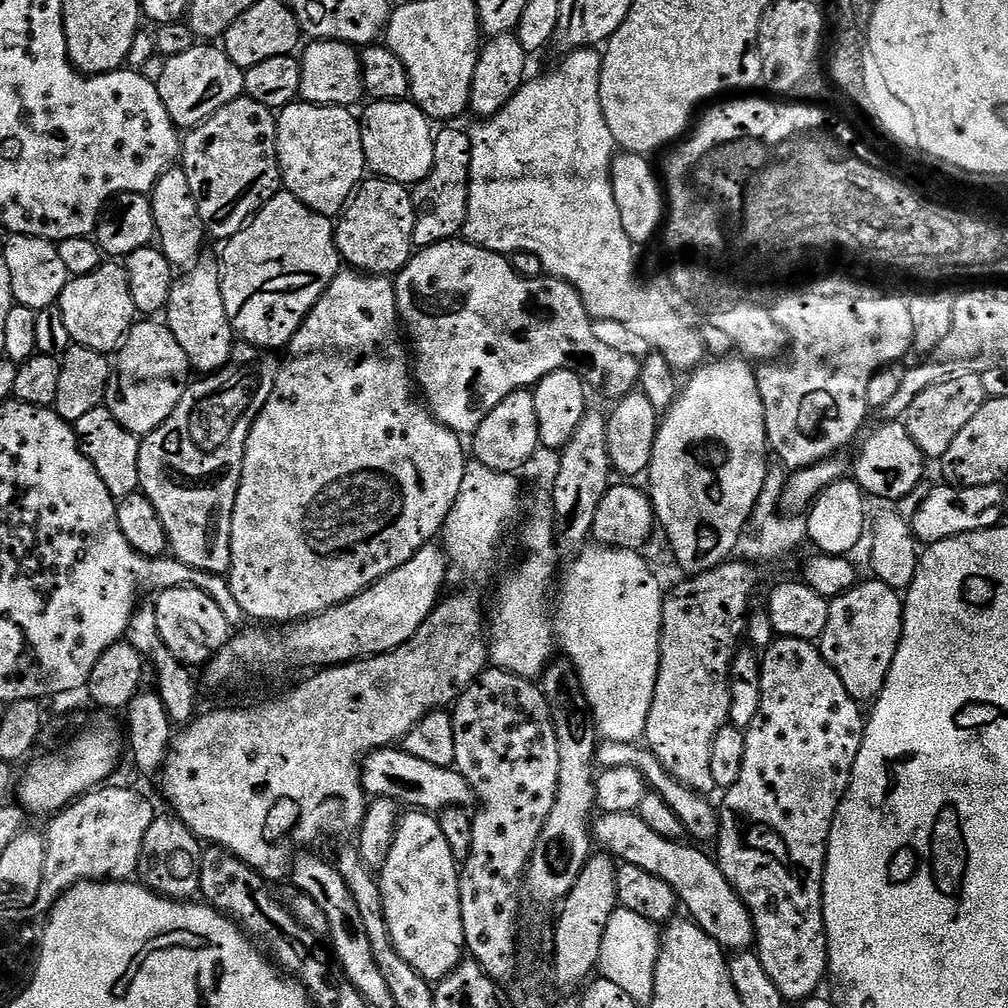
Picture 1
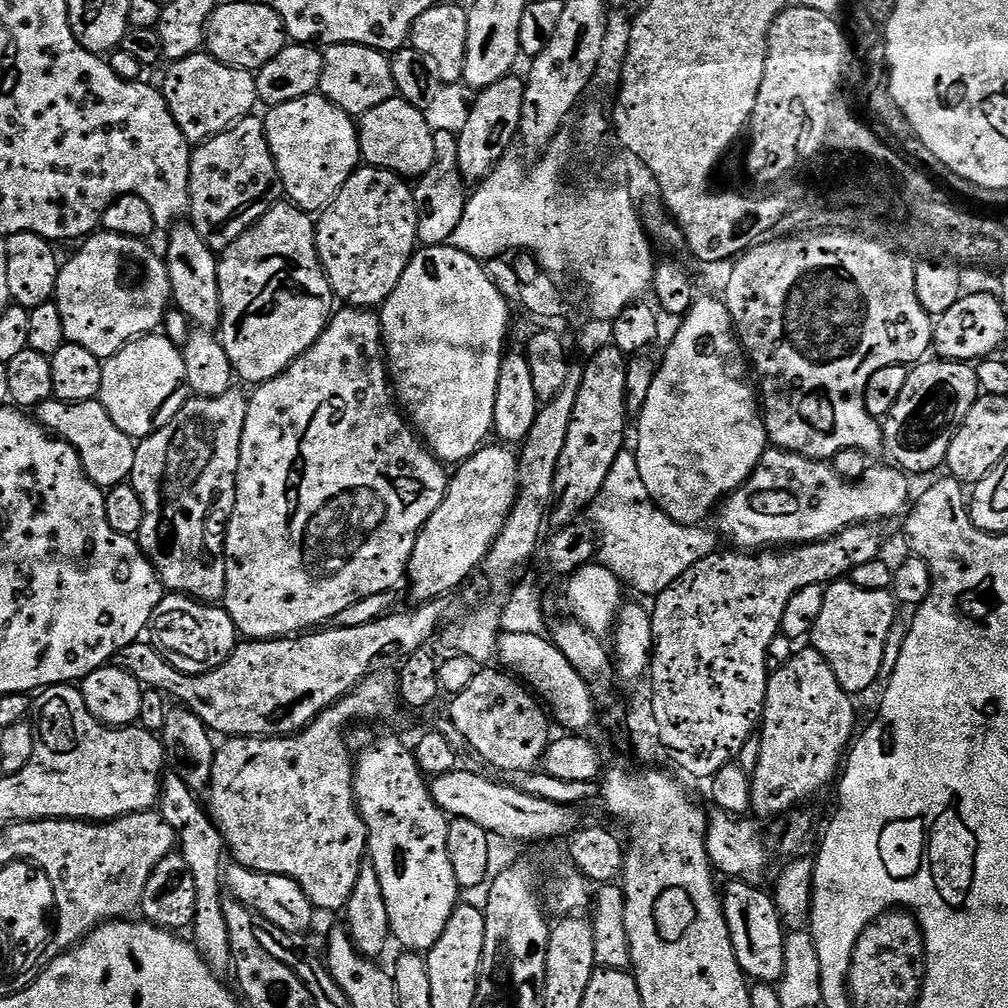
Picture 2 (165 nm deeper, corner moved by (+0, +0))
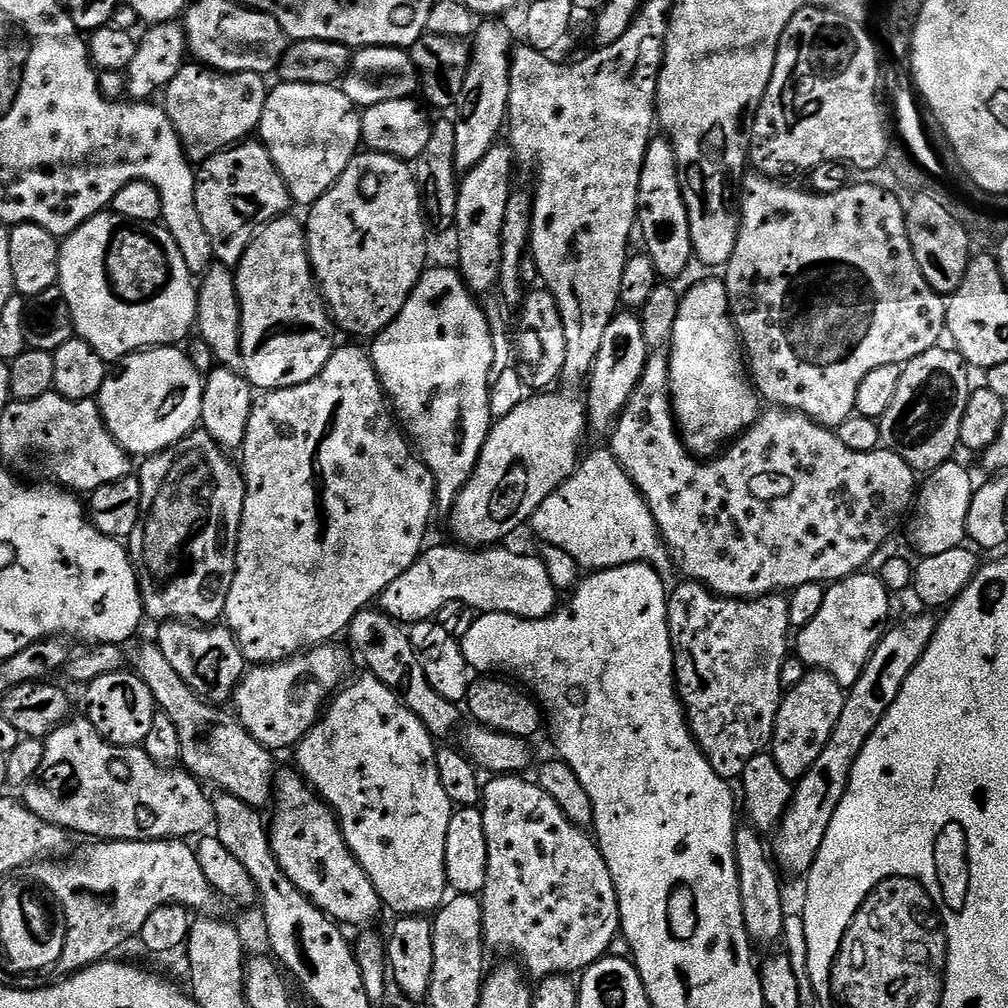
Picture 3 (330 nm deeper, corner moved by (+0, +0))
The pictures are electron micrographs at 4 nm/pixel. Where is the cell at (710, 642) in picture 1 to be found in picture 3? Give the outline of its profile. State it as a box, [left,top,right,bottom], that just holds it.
[668,582,790,782]

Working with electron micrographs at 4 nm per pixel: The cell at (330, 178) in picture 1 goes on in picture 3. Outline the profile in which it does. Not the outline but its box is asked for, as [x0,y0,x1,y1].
[258,83,362,206]

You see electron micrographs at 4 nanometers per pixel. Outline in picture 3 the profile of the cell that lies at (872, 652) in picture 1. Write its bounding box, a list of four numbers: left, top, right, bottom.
[794,570,890,690]

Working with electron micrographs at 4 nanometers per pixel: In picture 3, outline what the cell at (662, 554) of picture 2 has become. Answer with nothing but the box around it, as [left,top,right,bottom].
[530,449,676,580]

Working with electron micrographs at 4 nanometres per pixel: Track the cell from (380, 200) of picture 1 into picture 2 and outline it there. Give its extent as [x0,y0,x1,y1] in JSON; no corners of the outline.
[315,166,418,309]

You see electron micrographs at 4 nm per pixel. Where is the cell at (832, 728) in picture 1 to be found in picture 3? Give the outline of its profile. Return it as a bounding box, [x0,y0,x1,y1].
[770,670,845,782]

